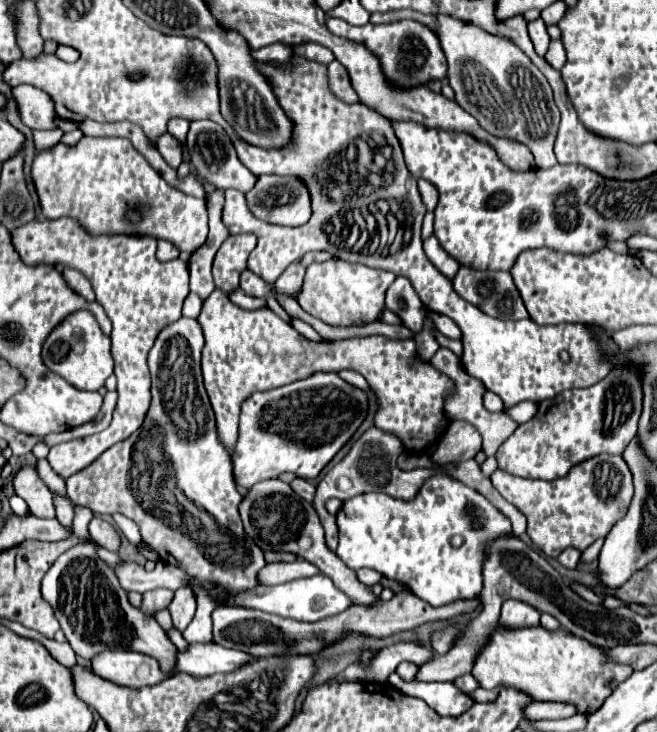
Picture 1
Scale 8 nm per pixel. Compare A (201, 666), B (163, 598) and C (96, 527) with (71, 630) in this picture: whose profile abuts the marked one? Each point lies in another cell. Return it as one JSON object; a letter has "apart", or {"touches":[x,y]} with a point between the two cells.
{"A":{"touches":[174,661]},"B":{"touches":[145,613]},"C":{"touches":[94,541]}}

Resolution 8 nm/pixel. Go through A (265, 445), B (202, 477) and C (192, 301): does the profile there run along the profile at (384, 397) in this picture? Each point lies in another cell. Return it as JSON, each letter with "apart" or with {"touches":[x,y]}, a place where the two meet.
{"A":{"touches":[272,389]},"B":{"touches":[207,392]},"C":{"touches":[200,309]}}

